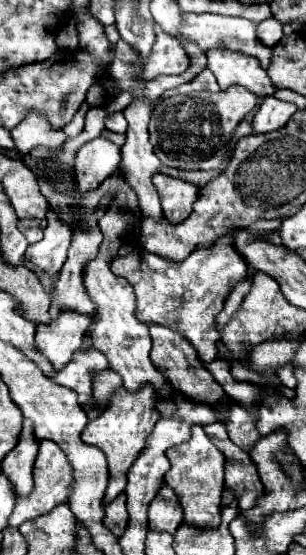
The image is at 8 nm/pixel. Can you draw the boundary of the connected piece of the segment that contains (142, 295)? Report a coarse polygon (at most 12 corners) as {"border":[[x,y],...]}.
{"border":[[235,231],[185,261],[143,249],[111,271],[135,317],[217,359],[215,319],[249,265]]}

